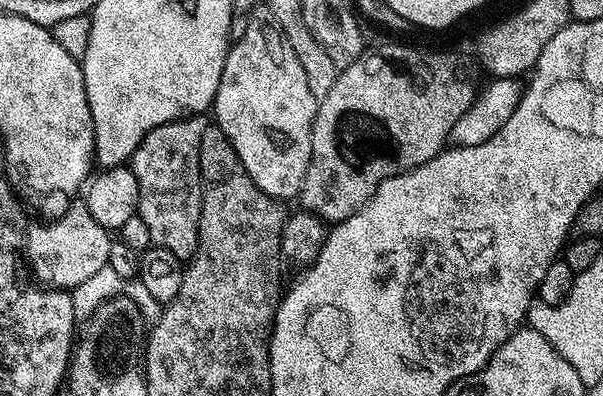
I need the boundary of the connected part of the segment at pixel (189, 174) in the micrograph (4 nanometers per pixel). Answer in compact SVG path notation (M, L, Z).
M200 114L157 126L145 134L129 161L139 187L137 214L149 230L152 245L177 254L177 258L184 262L190 260L197 250L203 197L199 155L201 134L205 134L208 123L208 117Z

